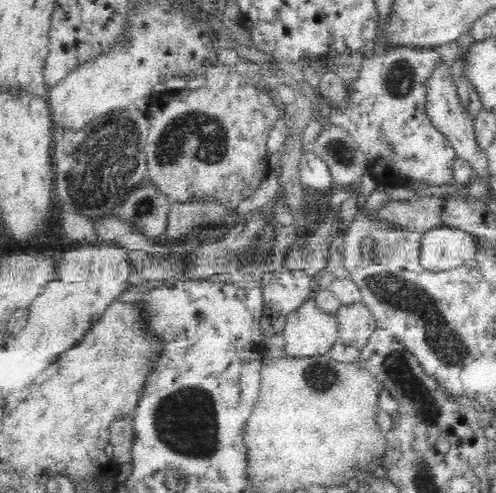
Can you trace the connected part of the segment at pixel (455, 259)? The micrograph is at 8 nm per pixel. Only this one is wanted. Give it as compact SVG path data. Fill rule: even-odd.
M436 228L421 235L420 264L429 270L447 270L470 262L474 237L456 228Z

